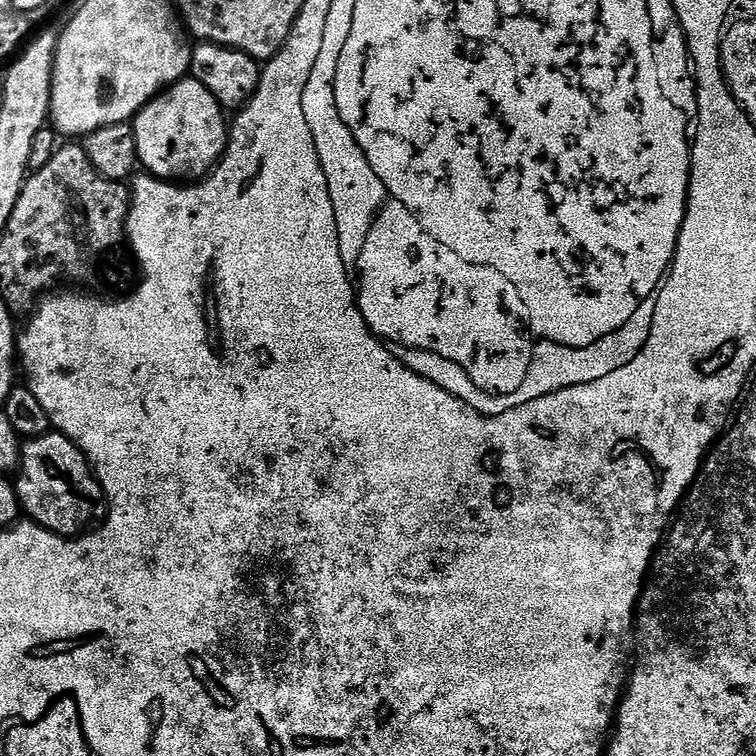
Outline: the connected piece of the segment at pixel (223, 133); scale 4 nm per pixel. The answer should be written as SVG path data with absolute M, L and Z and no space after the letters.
M191 78L176 81L171 88L161 91L152 101L144 107L134 118L132 133L136 139L136 158L141 165L144 164L149 173L157 178L163 178L169 182L184 182L187 176L203 178L216 167L228 147L230 124L224 121L225 109L202 86L202 82Z

